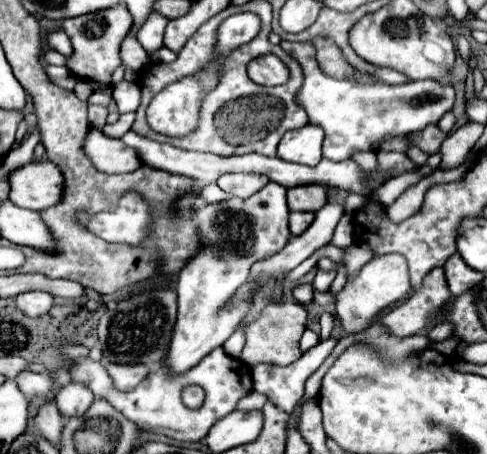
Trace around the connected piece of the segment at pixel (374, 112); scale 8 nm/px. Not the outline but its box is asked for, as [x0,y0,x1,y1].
[280,40,454,162]

